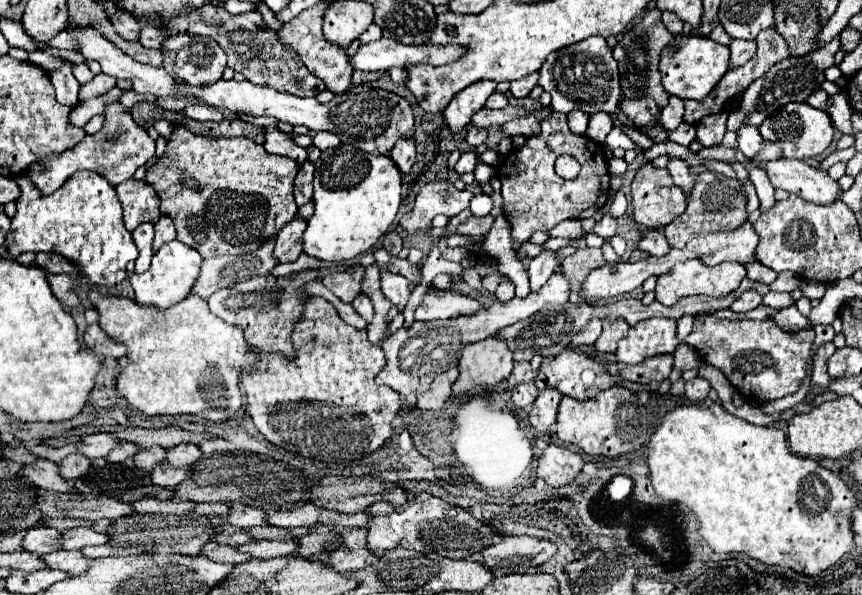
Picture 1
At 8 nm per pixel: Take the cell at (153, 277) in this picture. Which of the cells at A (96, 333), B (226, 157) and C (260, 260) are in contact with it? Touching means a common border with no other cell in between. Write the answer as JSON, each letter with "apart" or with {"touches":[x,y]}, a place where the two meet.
{"A":"apart","B":{"touches":[190,246]},"C":{"touches":[197,276]}}

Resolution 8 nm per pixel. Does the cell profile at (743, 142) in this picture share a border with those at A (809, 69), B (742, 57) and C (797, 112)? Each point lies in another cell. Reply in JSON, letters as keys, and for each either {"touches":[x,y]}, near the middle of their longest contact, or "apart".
{"A":{"touches":[746,125]},"B":"apart","C":{"touches":[760,133]}}

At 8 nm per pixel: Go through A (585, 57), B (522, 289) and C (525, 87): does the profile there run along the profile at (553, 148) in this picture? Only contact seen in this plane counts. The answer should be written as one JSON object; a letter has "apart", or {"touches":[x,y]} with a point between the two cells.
{"A":{"touches":[560,111]},"B":{"touches":[509,225]},"C":"apart"}

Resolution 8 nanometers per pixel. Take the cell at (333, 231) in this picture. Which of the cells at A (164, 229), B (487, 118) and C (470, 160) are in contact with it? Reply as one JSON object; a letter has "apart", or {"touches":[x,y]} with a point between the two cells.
{"A":"apart","B":"apart","C":"apart"}

